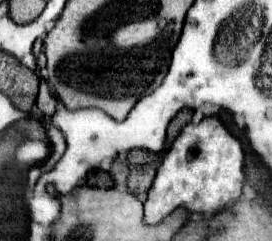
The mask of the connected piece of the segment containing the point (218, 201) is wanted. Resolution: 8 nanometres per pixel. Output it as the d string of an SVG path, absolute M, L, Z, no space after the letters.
M207 117L201 123L185 125L171 149L163 157L149 197L145 201L145 225L163 221L177 207L197 213L221 211L239 199L243 189L243 149L241 143L221 125L219 119Z

